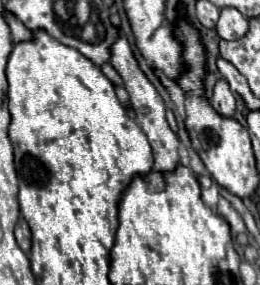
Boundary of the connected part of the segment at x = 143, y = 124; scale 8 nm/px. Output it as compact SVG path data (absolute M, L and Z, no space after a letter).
M119 33L119 37L115 39L115 45L111 45L111 57L109 57L109 63L117 69L117 73L121 75L123 79L123 85L129 93L129 99L131 99L131 105L135 109L135 115L137 115L137 123L139 127L143 129L143 133L147 135L149 143L151 143L151 149L153 149L153 157L155 157L155 165L153 169L155 171L175 171L177 165L179 165L179 139L177 135L171 131L171 127L167 125L167 119L165 119L165 103L161 99L161 95L157 93L157 89L151 85L151 81L145 77L145 73L139 69L137 65L137 59L133 57L133 51L129 47L129 41L125 35Z

